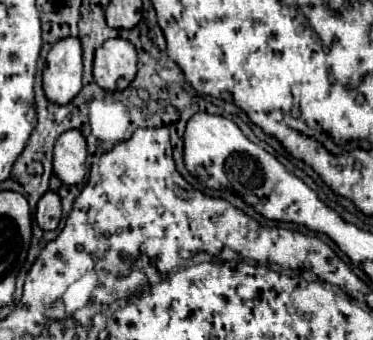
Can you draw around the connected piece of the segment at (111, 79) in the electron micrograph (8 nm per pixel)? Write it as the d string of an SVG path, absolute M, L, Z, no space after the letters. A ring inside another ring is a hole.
M106 40L94 56L94 80L104 90L124 90L136 76L136 48L130 40Z

